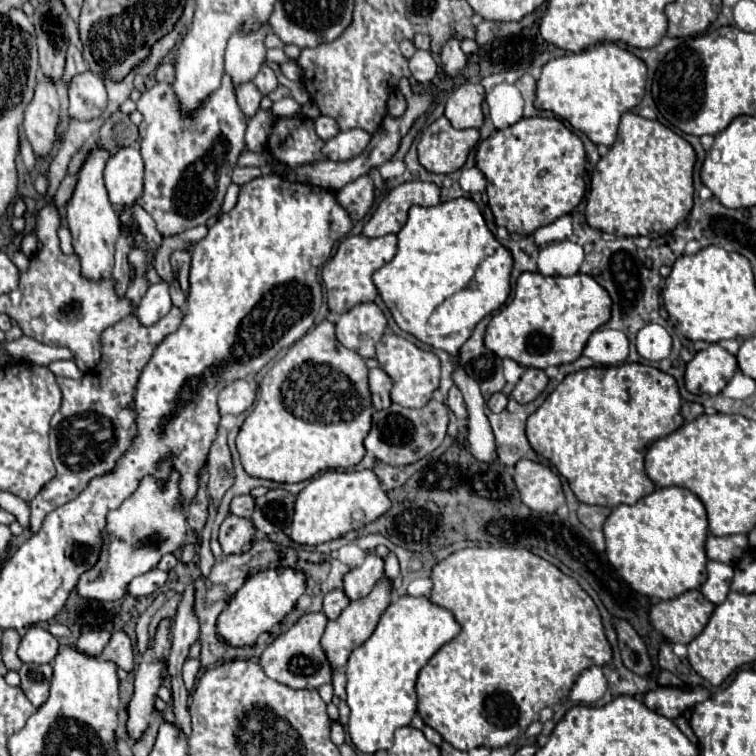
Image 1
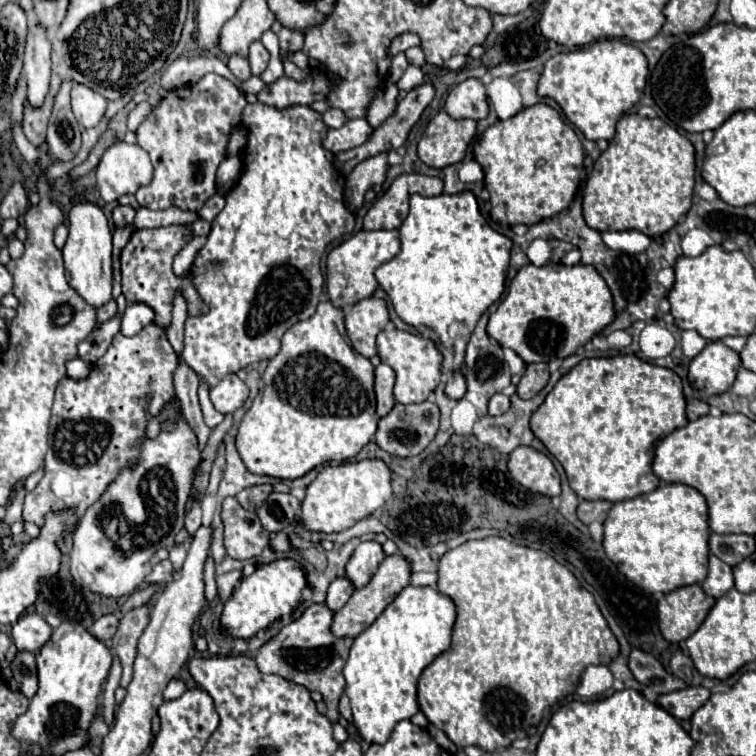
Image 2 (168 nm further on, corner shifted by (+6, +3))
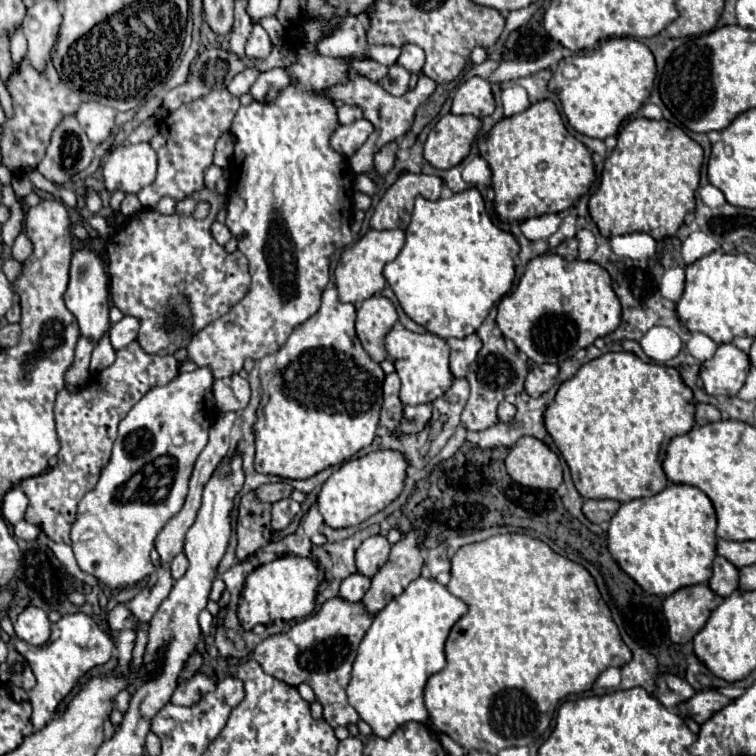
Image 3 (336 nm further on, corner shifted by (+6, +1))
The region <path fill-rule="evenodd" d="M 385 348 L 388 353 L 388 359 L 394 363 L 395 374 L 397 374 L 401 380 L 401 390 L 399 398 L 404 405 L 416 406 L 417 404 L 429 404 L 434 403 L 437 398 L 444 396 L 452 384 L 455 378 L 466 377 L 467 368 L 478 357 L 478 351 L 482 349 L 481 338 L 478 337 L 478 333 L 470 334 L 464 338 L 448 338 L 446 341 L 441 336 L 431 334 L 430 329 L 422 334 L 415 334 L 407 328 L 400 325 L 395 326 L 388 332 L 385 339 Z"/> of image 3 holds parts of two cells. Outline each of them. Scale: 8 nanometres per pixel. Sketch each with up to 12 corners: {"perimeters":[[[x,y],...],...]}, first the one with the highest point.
{"perimeters":[[[430,329],[385,339],[404,405],[434,403],[454,376],[450,348]],[[474,333],[448,338],[449,366],[454,378],[467,368],[482,349]]]}

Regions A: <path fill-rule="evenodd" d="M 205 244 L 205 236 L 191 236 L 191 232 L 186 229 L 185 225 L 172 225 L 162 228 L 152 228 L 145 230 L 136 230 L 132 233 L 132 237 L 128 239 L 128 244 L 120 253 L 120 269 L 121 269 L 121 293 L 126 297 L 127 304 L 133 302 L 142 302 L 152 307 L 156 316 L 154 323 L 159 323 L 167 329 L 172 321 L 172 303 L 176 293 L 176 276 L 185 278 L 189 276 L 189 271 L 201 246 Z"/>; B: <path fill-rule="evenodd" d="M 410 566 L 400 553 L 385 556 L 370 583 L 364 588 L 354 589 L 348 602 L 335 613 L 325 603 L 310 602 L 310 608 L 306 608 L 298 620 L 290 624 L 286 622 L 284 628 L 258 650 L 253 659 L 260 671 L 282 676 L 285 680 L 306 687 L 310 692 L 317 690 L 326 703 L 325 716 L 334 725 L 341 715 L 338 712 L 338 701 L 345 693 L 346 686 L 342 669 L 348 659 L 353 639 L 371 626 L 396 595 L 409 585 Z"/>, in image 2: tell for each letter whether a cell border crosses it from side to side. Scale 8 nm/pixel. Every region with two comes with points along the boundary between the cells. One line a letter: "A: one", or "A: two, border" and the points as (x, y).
A: two, border (192, 238), (173, 256), (171, 267), (175, 276)
B: two, border (334, 613), (329, 630), (336, 637), (350, 637), (352, 639)

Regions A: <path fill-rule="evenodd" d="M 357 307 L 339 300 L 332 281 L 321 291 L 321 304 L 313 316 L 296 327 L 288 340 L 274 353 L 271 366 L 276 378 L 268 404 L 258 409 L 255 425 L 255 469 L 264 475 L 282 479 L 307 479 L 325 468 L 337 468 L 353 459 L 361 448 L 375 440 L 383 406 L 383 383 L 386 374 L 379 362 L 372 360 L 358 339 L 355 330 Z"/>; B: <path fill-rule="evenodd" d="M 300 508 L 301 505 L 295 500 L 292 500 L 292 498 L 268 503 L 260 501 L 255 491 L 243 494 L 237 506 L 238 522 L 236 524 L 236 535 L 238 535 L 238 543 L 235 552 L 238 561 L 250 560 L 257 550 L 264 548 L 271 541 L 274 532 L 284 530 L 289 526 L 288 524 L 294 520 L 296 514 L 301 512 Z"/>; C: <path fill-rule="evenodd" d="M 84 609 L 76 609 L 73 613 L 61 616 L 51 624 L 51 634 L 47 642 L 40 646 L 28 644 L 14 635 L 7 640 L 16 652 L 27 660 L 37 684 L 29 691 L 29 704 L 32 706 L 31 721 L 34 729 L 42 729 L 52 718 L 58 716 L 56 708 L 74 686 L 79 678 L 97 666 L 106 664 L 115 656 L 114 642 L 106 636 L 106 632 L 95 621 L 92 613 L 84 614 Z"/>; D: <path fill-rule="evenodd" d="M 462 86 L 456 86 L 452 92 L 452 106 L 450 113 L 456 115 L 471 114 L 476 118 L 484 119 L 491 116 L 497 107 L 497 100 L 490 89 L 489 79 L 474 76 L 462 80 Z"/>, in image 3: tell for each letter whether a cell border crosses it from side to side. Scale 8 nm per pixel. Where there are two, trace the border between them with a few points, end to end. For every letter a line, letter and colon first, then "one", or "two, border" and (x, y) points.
A: one
B: two, border (273, 503), (270, 511), (270, 527), (274, 531)
C: one
D: one

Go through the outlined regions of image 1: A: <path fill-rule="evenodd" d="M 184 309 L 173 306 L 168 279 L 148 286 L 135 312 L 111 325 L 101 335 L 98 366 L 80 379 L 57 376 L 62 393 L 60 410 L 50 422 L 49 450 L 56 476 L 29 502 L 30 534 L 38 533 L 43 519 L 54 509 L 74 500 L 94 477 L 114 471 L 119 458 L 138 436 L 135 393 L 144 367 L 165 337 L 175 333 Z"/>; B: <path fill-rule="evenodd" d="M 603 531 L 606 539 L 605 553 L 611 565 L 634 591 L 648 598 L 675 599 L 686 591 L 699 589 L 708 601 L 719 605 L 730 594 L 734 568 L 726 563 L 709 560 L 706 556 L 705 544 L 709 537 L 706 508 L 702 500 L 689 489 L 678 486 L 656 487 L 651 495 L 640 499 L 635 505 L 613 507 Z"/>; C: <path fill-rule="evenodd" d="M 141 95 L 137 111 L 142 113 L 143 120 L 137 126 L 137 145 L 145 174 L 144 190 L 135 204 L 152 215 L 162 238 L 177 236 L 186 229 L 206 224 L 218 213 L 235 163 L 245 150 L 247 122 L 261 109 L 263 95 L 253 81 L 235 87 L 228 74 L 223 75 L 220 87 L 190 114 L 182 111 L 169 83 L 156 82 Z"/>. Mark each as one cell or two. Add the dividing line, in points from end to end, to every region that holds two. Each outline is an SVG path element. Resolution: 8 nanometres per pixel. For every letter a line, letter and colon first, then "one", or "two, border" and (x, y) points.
A: two, border (173, 306), (155, 323), (150, 325), (142, 324), (134, 316), (135, 312)
B: two, border (709, 560), (706, 563), (706, 578), (699, 588)
C: two, border (236, 87), (237, 104), (249, 117)

